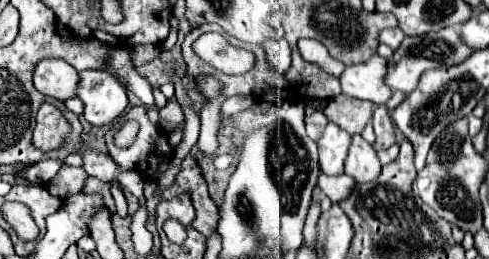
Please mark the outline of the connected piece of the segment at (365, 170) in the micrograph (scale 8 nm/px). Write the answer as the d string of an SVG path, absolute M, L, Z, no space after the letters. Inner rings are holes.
M360 134L352 136L352 144L344 162L344 170L356 182L370 182L380 174L380 162L376 158L376 152Z

